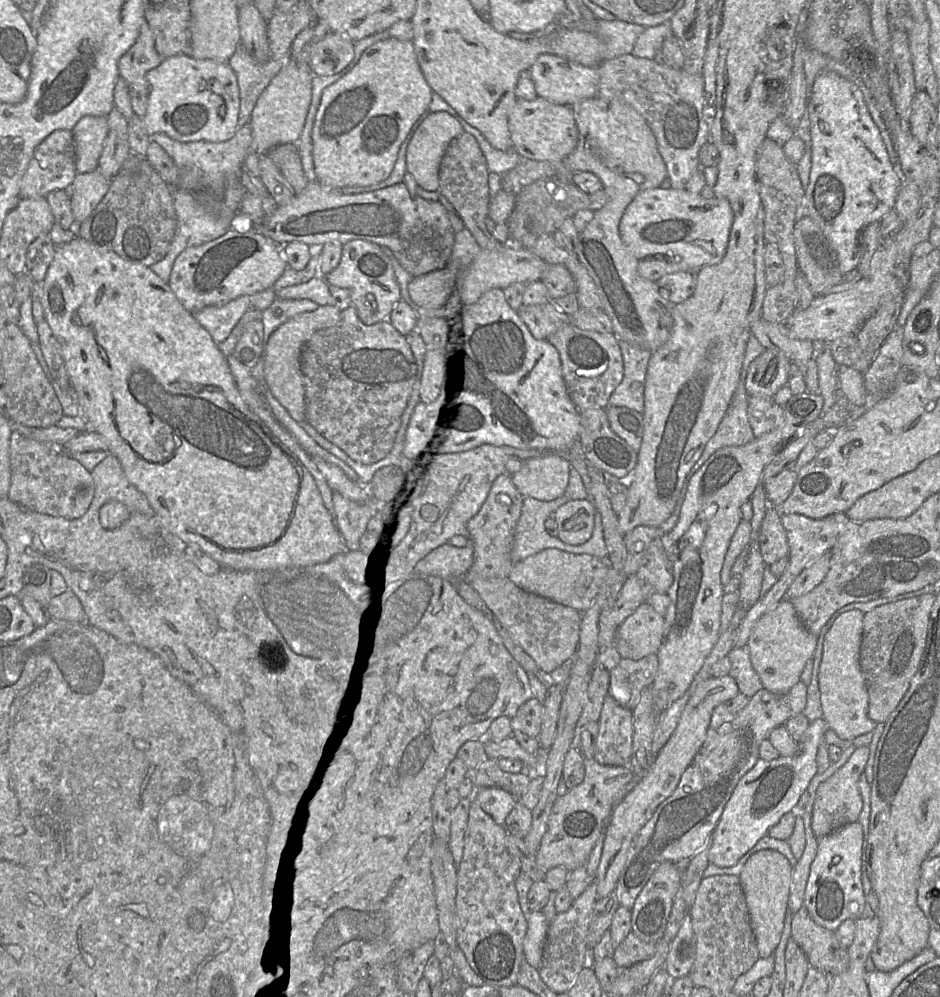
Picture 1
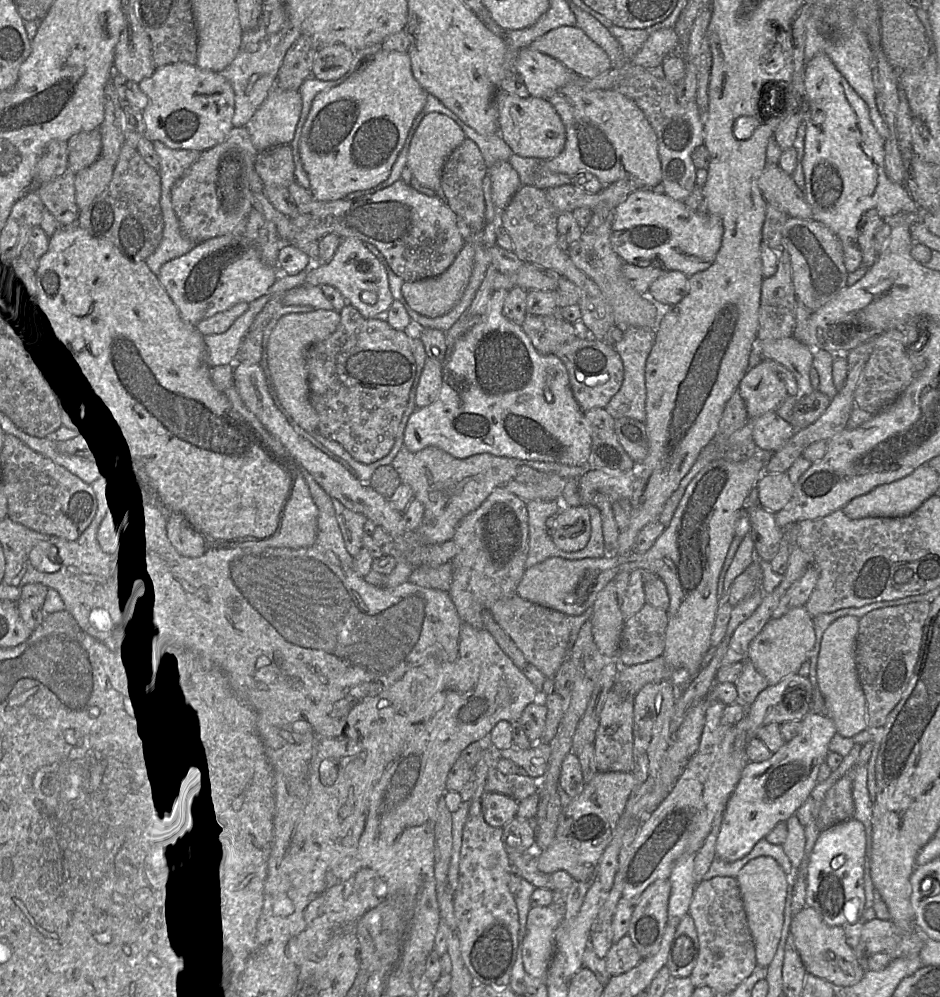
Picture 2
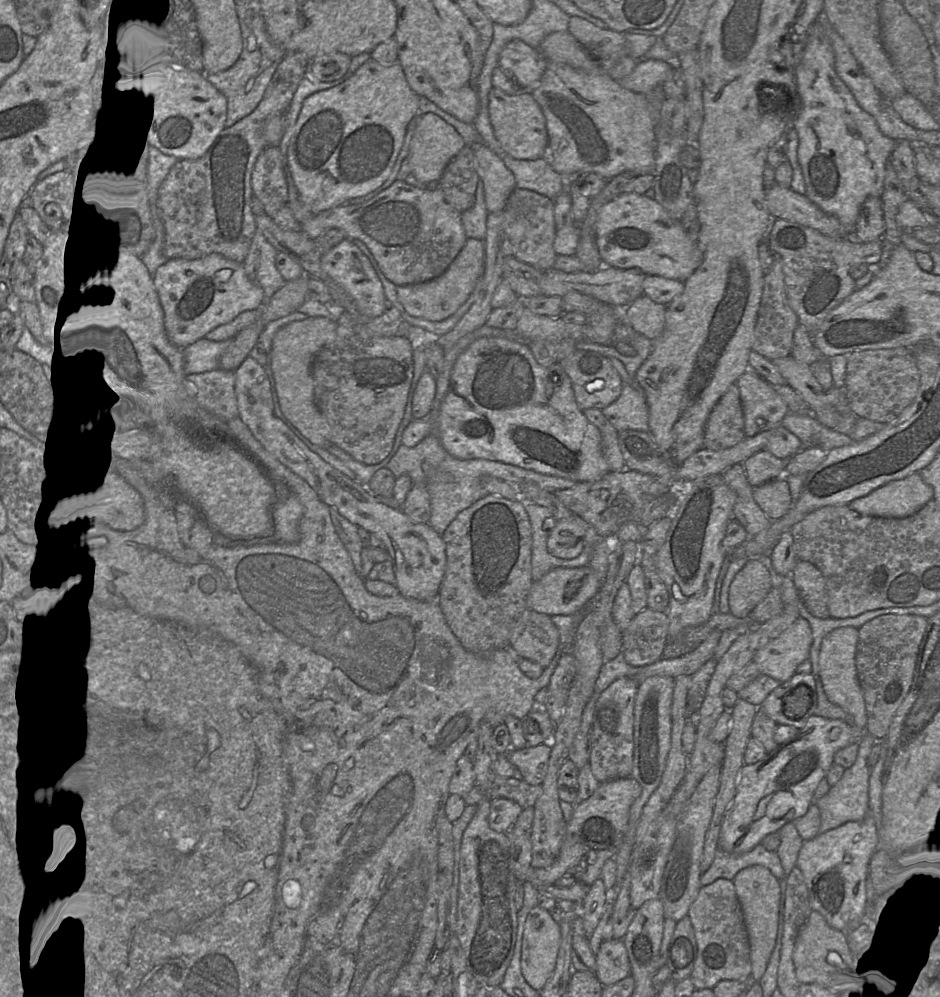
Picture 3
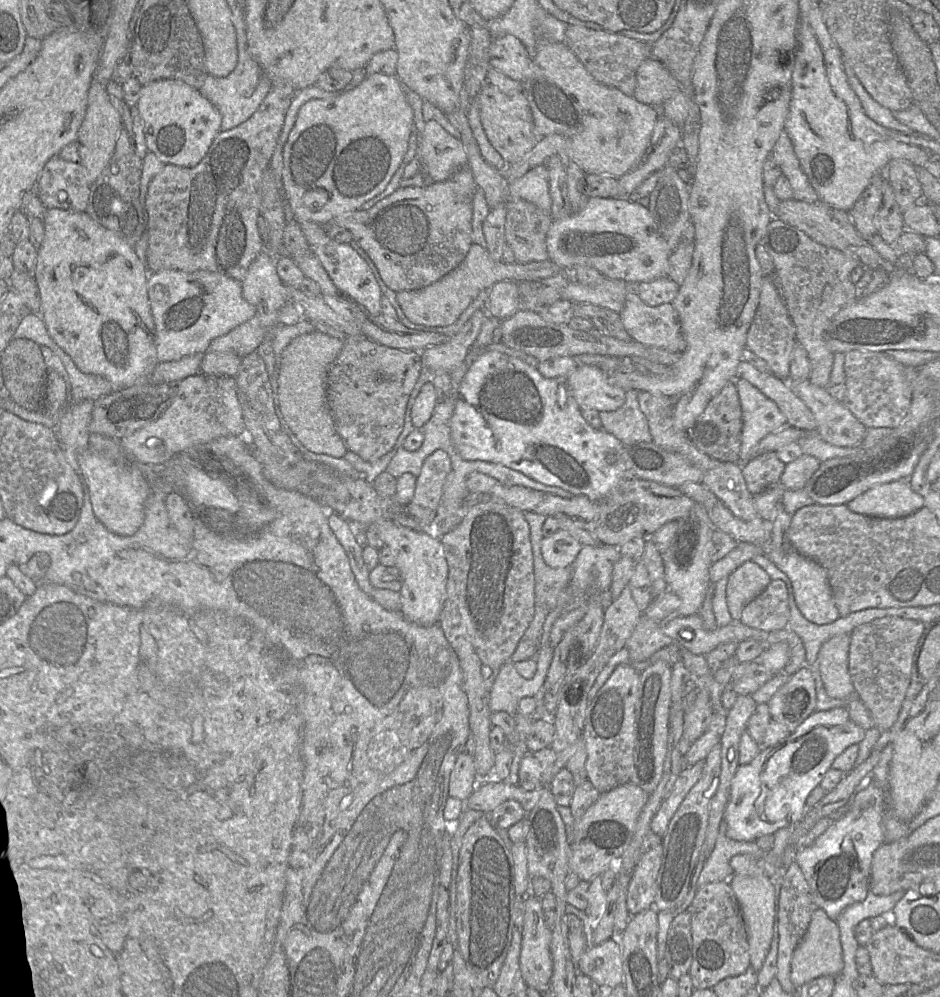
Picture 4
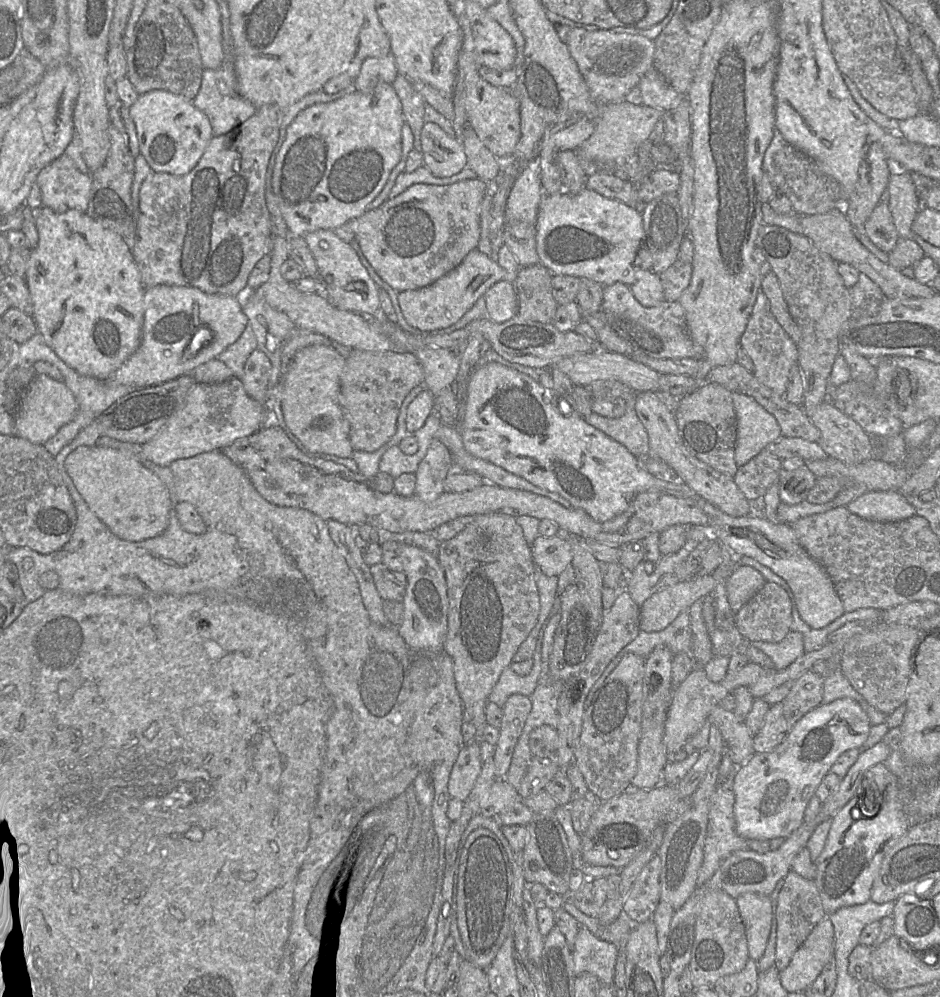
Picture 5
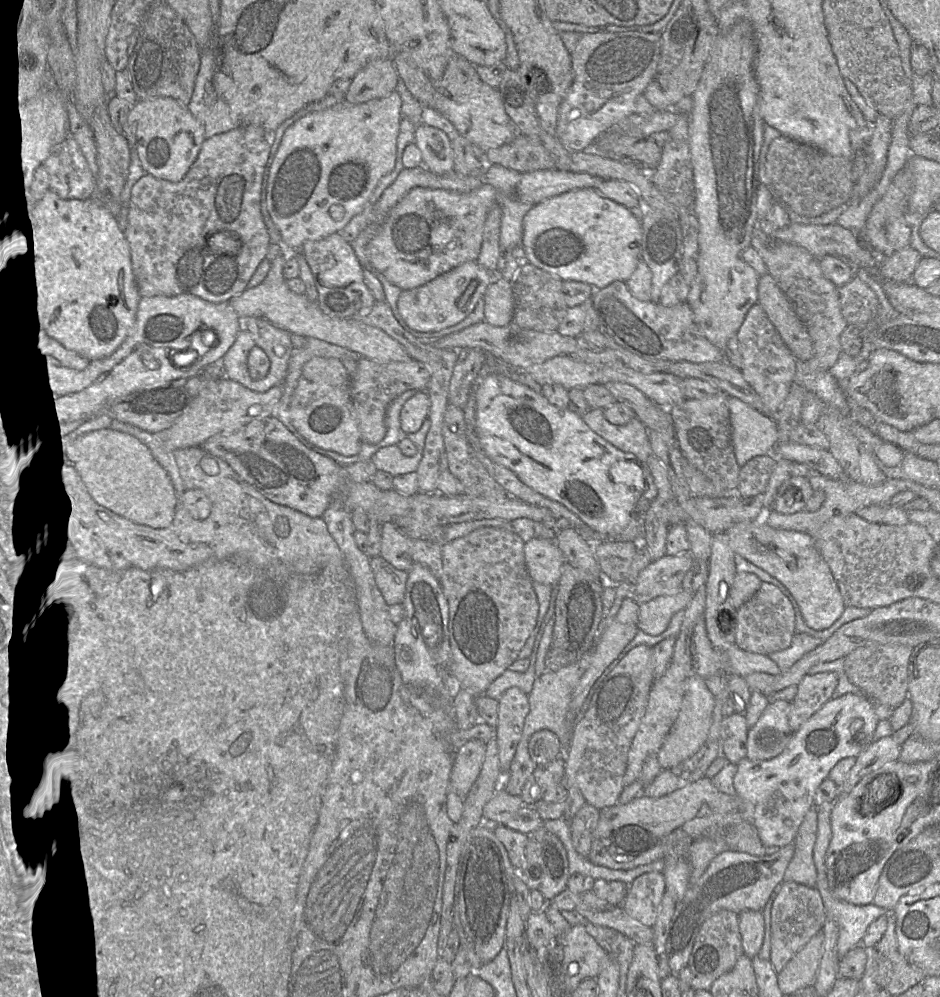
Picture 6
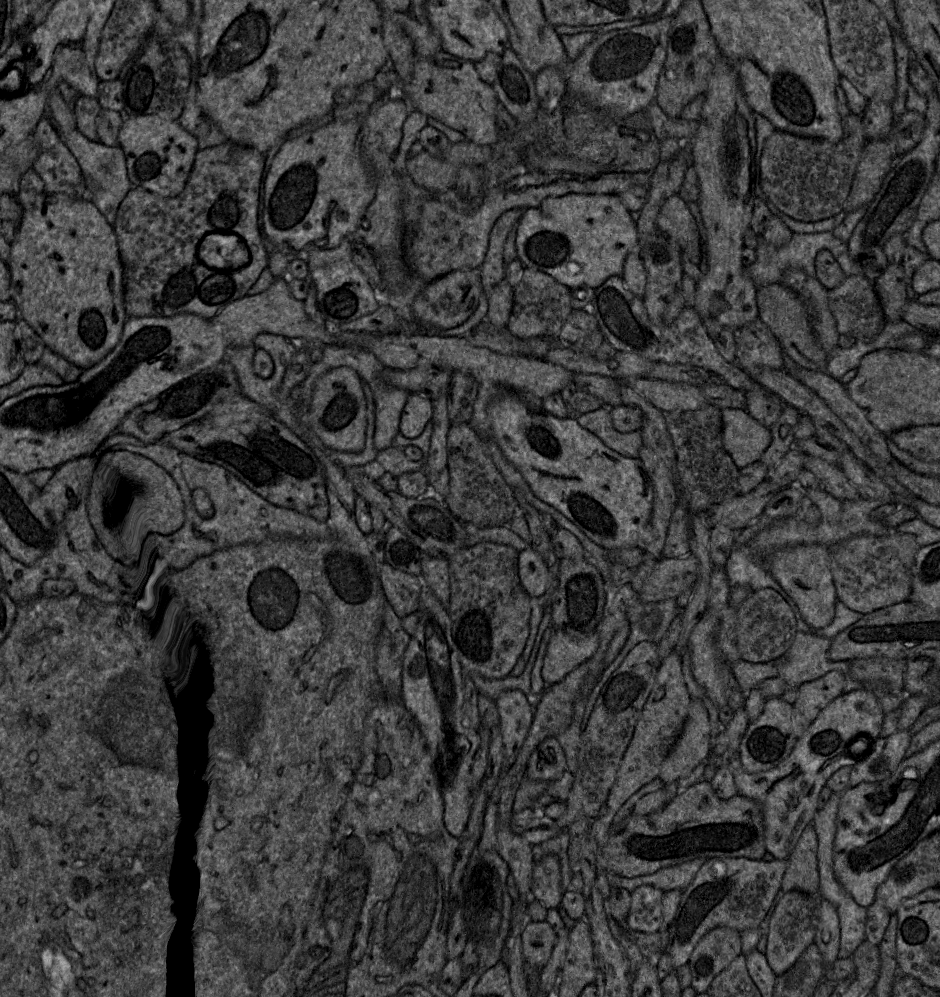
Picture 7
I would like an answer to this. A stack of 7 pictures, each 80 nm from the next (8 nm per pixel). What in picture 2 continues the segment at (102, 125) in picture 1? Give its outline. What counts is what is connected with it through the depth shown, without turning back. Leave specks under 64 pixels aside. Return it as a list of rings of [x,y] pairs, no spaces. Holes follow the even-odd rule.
[[[98,129],[80,132],[68,140],[69,168],[75,174],[101,157],[101,135]]]

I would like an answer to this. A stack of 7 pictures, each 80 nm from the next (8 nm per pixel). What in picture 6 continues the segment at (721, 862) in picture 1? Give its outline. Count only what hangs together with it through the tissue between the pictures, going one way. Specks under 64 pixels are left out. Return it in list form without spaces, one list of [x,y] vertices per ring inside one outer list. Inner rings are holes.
[[[845,694],[832,698],[813,714],[798,731],[794,732],[785,750],[768,760],[750,760],[745,758],[737,766],[734,787],[742,804],[743,817],[757,830],[765,847],[779,848],[794,842],[805,815],[815,804],[815,793],[819,785],[829,776],[831,769],[843,758],[857,757],[872,742],[879,723],[872,701],[865,695]],[[855,719],[863,720],[861,730],[853,730]]]

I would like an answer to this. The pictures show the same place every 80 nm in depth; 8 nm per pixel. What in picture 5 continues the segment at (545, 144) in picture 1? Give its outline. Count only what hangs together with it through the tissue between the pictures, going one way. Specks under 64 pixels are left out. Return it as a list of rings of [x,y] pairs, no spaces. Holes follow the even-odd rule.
[[[481,77],[465,88],[466,120],[481,142],[496,157],[513,157],[514,149],[521,136],[520,104],[510,88],[493,86]]]

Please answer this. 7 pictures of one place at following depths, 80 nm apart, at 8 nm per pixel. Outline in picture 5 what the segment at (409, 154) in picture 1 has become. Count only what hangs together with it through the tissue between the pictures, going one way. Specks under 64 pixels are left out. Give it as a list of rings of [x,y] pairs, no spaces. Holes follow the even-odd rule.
[[[424,123],[421,130],[423,165],[436,177],[448,177],[467,167],[462,143],[450,137],[439,125]]]

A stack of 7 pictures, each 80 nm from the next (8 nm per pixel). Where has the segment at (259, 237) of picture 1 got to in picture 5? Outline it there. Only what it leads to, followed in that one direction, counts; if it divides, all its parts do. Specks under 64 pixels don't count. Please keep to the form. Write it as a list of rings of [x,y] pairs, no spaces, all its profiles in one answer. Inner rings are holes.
[[[190,286],[147,288],[140,345],[106,382],[142,388],[189,375],[199,365],[216,359],[240,337],[247,324],[241,298],[207,294]]]

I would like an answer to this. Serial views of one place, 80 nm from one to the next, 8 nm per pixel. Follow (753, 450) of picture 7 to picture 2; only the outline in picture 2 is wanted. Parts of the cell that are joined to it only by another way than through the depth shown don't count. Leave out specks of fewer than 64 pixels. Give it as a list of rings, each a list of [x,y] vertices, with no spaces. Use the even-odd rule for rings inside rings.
[[[763,359],[748,369],[739,383],[749,420],[776,411],[787,396],[785,384],[774,370],[774,363]]]

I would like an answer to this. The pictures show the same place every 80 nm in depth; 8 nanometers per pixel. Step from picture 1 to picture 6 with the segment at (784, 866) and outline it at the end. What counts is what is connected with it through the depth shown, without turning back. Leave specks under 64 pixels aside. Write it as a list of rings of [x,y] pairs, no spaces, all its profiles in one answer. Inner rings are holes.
[[[747,910],[739,914],[739,927],[744,955],[757,956],[765,936],[765,922],[762,911]]]

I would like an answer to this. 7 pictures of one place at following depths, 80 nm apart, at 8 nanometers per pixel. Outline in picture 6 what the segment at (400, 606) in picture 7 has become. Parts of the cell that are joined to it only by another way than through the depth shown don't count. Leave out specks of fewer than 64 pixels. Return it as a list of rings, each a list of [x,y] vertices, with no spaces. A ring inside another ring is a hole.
[[[381,556],[371,558],[370,565],[376,584],[386,603],[389,606],[402,604],[405,598],[408,572],[396,569]]]

